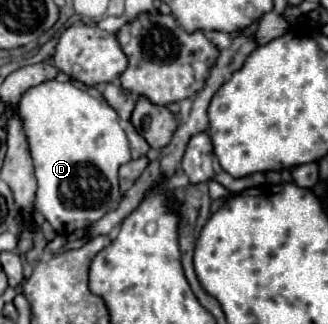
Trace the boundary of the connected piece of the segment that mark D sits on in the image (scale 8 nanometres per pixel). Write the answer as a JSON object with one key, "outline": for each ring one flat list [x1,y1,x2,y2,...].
{"outline":[[51,79,21,95,17,117,21,117,35,165,35,209,59,235,85,229,117,207,117,171,131,159,131,151,113,107,71,83]]}

